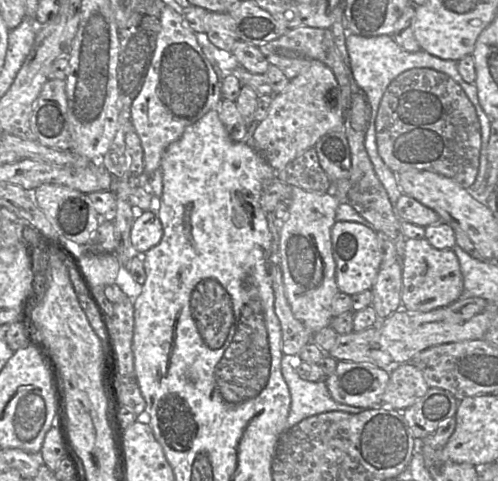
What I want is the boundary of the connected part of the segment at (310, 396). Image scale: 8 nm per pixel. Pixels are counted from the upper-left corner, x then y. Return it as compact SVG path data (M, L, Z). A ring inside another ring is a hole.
M299 354L290 356L283 355L281 361L281 372L289 388L291 398L290 410L286 422L287 428L294 426L295 424L301 422L305 418L325 412L337 411L346 412L350 414L357 414L365 410L360 407L349 406L346 404L336 402L331 397L325 384L325 381L310 382L301 379L296 372L296 367L302 363L298 355Z

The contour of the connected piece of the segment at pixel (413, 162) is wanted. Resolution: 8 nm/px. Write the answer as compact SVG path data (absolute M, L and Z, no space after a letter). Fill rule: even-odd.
M409 69L389 84L376 114L375 138L379 156L395 173L426 170L451 178L468 189L479 172L482 139L476 108L459 84L434 69Z

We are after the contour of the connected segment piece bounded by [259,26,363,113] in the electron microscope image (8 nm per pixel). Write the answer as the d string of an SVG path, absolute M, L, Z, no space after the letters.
M302 26L288 29L284 35L259 46L259 49L269 64L281 69L289 80L297 77L311 61L319 60L325 63L333 71L338 82L343 87L342 91L337 90L336 98L331 100L336 103L336 110L346 113L351 100L351 91L353 93L363 93L352 78L349 64L344 61L336 46L331 28Z

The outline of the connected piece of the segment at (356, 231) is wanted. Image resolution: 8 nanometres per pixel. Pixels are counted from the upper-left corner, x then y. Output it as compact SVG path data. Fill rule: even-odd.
M338 221L331 229L331 243L339 292L352 296L371 289L382 262L378 233L371 226L357 222Z

